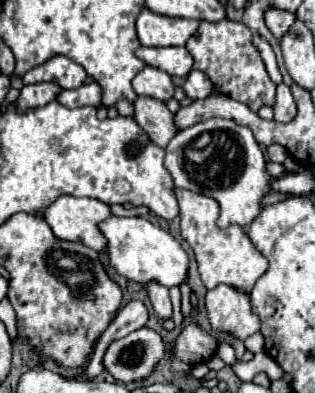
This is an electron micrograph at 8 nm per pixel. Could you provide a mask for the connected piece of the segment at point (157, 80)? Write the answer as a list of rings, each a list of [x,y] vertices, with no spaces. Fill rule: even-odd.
[[[144,66],[132,80],[132,86],[136,90],[136,94],[140,96],[152,96],[156,100],[168,100],[172,98],[174,92],[174,84],[172,78],[164,72],[158,70],[154,66]]]

